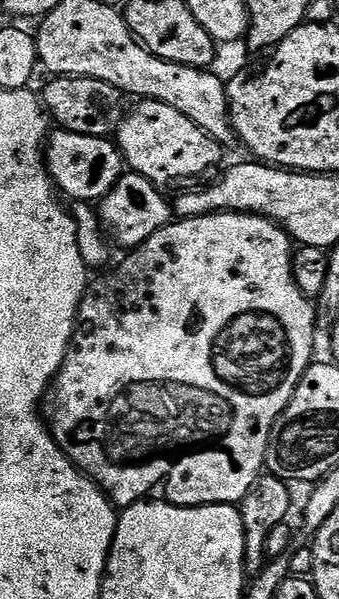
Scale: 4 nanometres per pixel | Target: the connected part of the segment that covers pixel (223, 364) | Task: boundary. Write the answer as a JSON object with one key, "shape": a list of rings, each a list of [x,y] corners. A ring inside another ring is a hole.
{"shape":[[[249,212],[191,214],[186,218],[172,219],[170,224],[167,224],[161,230],[157,230],[157,234],[145,238],[145,242],[141,242],[141,246],[130,249],[124,256],[127,257],[125,257],[112,272],[104,271],[102,274],[99,274],[104,274],[104,276],[99,276],[96,280],[94,277],[94,279],[88,283],[87,293],[83,296],[83,301],[79,303],[77,327],[71,339],[71,344],[67,348],[67,357],[61,366],[61,370],[56,372],[55,379],[45,397],[45,412],[49,417],[49,431],[51,435],[54,436],[55,441],[59,443],[60,450],[64,452],[82,472],[87,473],[87,475],[98,484],[99,489],[107,495],[107,499],[115,505],[116,509],[125,509],[129,507],[130,504],[137,504],[139,501],[151,497],[165,500],[169,504],[176,504],[182,508],[200,508],[203,504],[238,505],[245,498],[245,494],[249,494],[249,486],[253,486],[253,482],[257,482],[257,478],[264,471],[267,463],[269,434],[273,430],[277,418],[285,410],[289,398],[293,398],[293,394],[301,382],[305,370],[313,363],[314,356],[311,355],[315,352],[315,312],[317,316],[317,308],[307,295],[299,289],[299,283],[295,280],[295,275],[291,269],[291,262],[293,259],[292,237],[288,236],[286,228],[282,228],[278,222],[269,220],[262,214],[252,214]]]}

